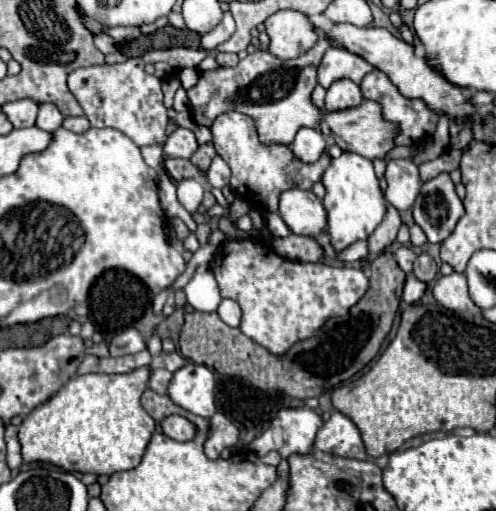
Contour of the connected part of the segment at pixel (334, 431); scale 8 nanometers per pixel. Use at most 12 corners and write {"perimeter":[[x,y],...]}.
{"perimeter":[[339,411],[319,429],[315,449],[367,459],[359,429]]}

